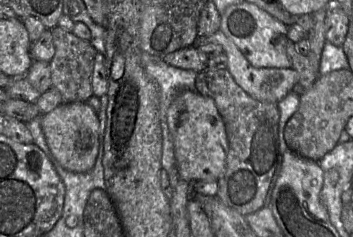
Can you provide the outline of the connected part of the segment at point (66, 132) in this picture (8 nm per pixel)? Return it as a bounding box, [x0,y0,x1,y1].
[41,102,99,172]

